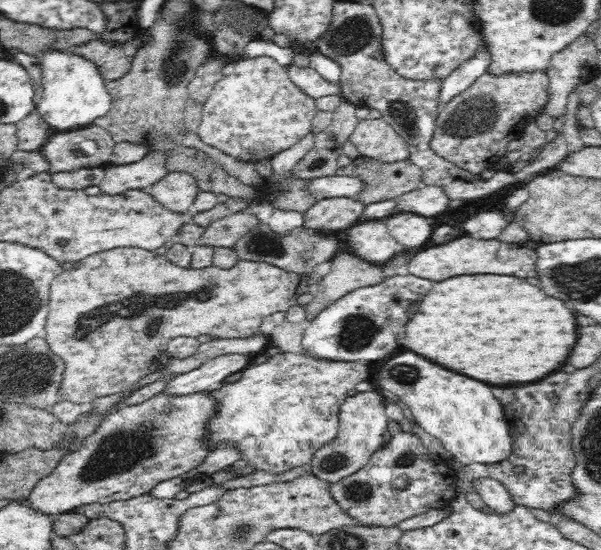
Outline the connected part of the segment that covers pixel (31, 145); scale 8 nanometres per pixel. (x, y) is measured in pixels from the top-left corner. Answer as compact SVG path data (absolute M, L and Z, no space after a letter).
M36 110L16 122L19 151L38 151L51 136L51 127Z

